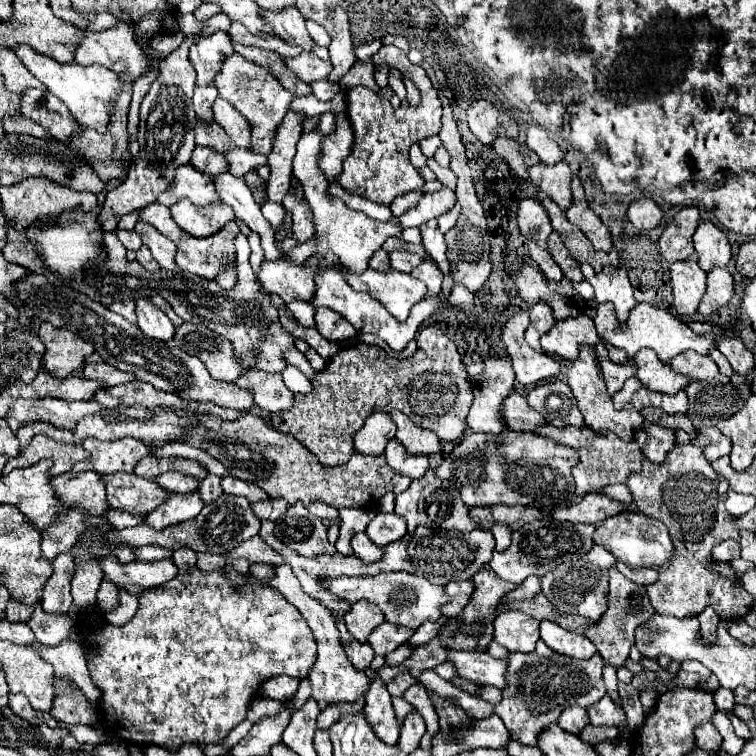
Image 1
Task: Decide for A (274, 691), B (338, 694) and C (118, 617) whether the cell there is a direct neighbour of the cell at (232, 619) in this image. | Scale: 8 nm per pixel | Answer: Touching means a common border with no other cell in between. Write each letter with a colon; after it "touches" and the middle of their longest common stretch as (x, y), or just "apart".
A: touches (276, 676)
B: touches (301, 616)
C: touches (125, 622)

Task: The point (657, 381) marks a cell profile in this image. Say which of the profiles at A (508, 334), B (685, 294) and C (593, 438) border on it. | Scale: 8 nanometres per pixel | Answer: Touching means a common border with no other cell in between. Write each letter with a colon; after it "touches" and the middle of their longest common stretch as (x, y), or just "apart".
A: apart
B: apart
C: apart

